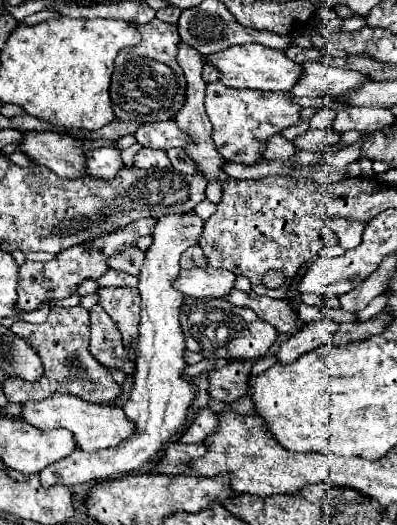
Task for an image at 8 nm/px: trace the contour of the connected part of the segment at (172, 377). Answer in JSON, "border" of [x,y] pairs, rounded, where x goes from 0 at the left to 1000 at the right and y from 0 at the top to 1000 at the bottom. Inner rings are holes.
{"border":[[[491,406],[471,410],[421,410],[395,421],[385,436],[385,467],[370,474],[370,501],[360,501],[350,520],[350,558],[355,558],[355,615],[350,615],[350,638],[330,665],[340,669],[340,714],[335,714],[335,741],[325,752],[325,764],[310,771],[320,783],[320,794],[335,794],[345,817],[340,829],[305,840],[300,848],[280,855],[254,855],[239,863],[219,859],[184,859],[174,870],[139,878],[118,886],[98,909],[108,928],[128,924],[164,924],[189,928],[224,916],[264,916],[300,909],[310,901],[350,897],[370,882],[401,874],[406,855],[416,844],[441,832],[471,806],[476,783],[486,764],[496,760],[491,733],[461,718],[461,707],[471,699],[466,688],[466,638],[456,627],[456,581],[461,562],[436,547],[436,539],[451,528],[451,490],[456,482],[491,467],[511,444],[511,417],[501,417]]]}

